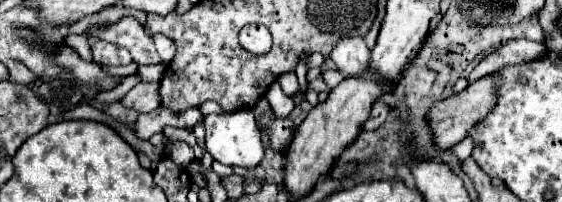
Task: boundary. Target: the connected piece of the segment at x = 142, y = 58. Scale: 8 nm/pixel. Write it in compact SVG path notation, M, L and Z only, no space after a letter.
M130 16L122 18L118 24L112 24L112 26L92 28L90 34L92 34L92 38L106 40L106 42L128 48L138 65L156 65L162 62L156 48L154 48L152 36L146 32L144 26L140 26Z

